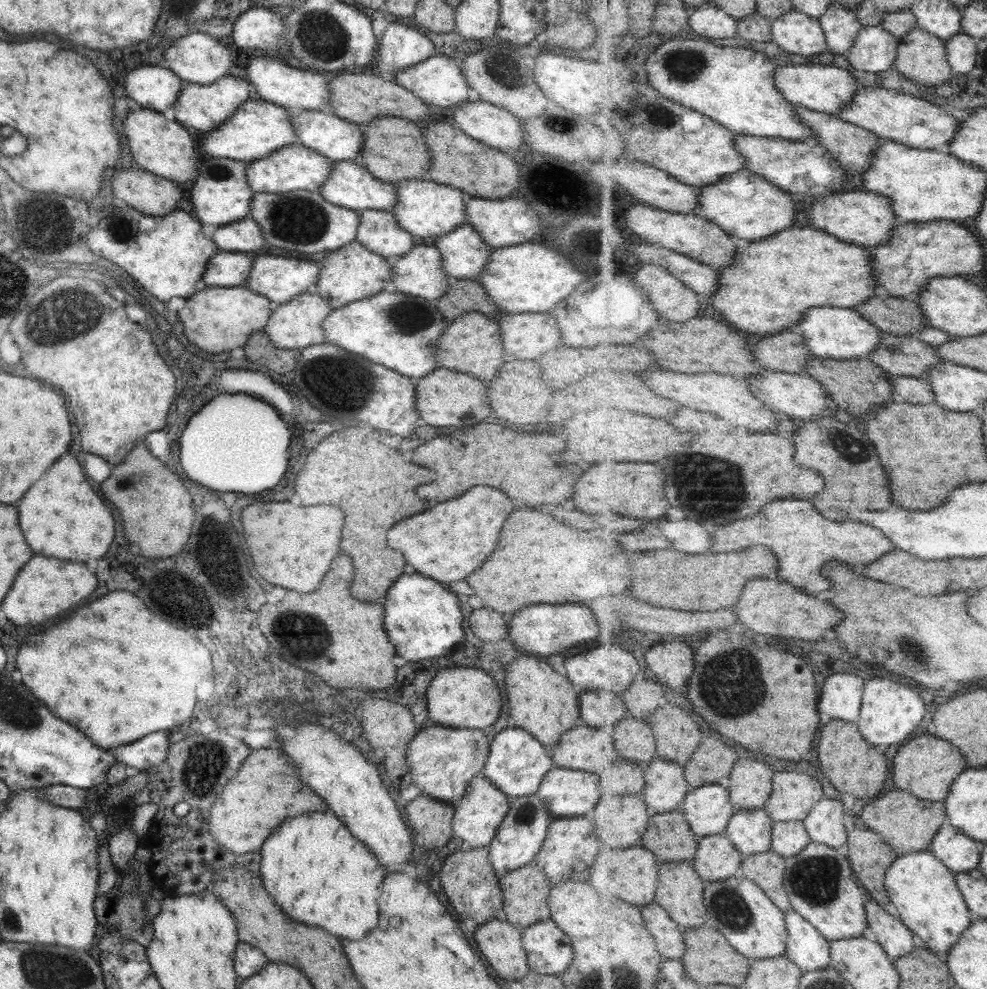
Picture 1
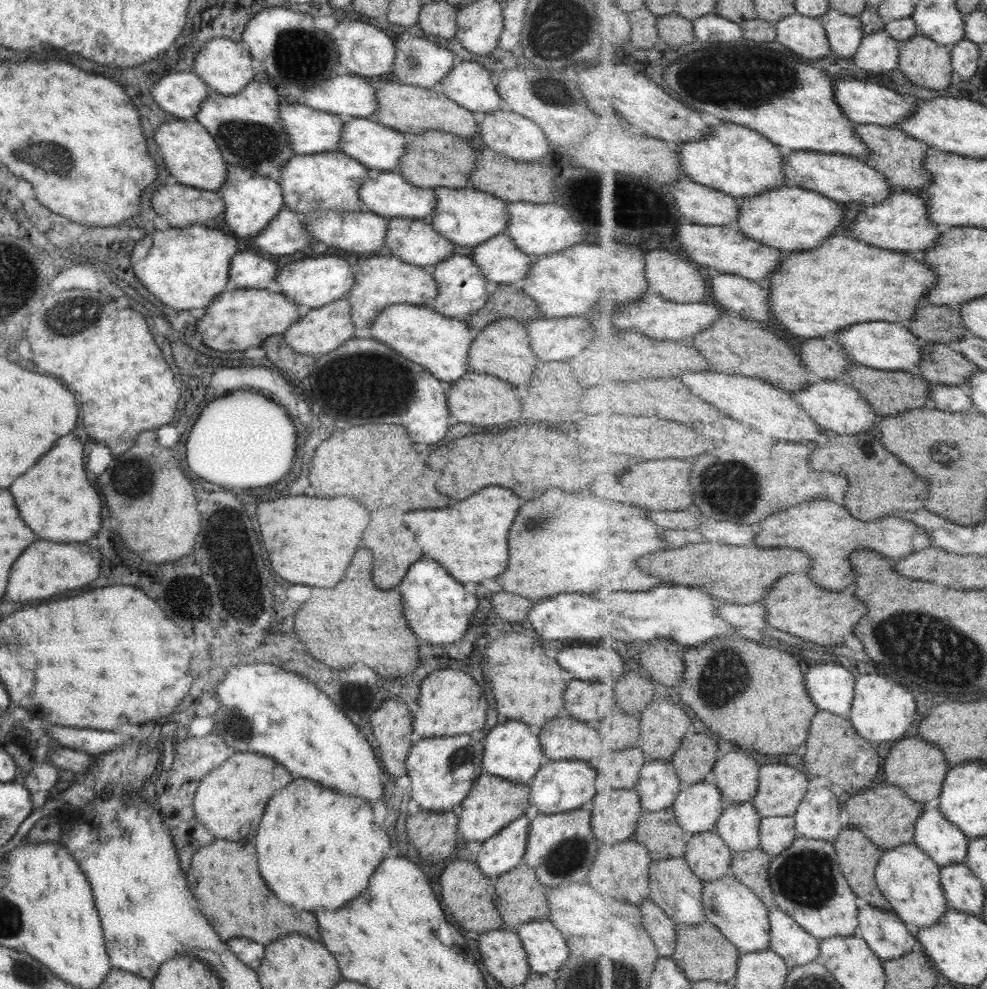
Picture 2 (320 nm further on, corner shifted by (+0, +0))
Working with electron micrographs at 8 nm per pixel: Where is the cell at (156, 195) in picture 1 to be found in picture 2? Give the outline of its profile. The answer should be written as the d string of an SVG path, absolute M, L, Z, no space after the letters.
M181 183L164 184L153 191L152 196L150 202L155 214L165 219L171 227L205 226L205 222L219 218L225 210L217 192L199 190Z

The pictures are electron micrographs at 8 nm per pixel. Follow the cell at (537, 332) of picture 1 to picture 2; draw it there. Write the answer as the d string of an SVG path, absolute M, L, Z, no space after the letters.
M529 314L525 328L537 360L541 356L545 358L545 362L561 360L581 352L581 348L587 346L595 336L593 328L589 328L587 322L589 320L582 316L536 320Z

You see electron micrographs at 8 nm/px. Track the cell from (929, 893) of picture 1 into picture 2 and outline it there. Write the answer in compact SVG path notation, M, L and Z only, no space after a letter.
M915 842L905 843L884 851L884 856L876 868L876 881L881 893L893 905L896 914L901 916L906 923L916 929L932 927L940 922L951 908L942 885L942 867Z

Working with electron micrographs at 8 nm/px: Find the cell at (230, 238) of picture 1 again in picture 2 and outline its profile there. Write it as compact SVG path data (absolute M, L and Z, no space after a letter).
M282 207L257 236L251 238L253 246L261 248L259 254L289 256L312 242L303 224L303 216L297 211Z

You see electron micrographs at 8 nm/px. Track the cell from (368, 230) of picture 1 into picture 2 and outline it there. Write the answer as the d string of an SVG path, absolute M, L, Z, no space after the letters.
M389 218L385 248L404 264L431 269L453 256L455 246L444 239L427 221Z

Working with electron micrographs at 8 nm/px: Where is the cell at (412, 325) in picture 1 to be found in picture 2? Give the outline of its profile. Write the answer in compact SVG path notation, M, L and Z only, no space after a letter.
M391 304L383 308L369 328L371 338L379 340L397 354L425 367L437 380L449 385L468 370L467 353L474 332L461 319L443 316L425 306Z

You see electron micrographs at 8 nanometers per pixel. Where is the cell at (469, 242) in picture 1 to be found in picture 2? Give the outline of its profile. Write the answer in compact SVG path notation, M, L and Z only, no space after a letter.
M505 233L471 247L470 257L491 287L517 286L526 277L533 261Z

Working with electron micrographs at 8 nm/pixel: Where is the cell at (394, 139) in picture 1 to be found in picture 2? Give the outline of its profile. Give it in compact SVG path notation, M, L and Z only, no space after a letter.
M427 131L409 136L398 162L397 172L416 188L465 189L470 185L470 172L474 170L474 144L461 140L448 132Z

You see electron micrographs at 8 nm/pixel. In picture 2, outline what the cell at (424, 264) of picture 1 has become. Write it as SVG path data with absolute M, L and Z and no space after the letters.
M455 253L447 260L437 263L429 269L429 272L437 283L438 295L425 304L425 307L437 311L443 316L458 320L463 319L470 312L479 310L489 297L492 287L482 275L481 269L472 262L470 256Z

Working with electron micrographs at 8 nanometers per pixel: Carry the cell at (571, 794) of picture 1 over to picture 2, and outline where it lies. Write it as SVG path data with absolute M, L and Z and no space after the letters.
M555 760L541 765L533 778L528 782L528 804L535 806L537 812L555 814L579 808L581 804L589 804L591 796L597 791L594 787L596 772L589 768L585 762L579 760Z

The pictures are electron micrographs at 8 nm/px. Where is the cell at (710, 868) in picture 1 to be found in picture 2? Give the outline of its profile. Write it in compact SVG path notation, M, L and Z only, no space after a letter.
M716 831L690 835L684 856L698 877L704 882L715 881L731 873L733 849Z

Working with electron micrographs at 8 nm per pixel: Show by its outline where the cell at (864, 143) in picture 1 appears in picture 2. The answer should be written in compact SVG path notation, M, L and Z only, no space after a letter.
M852 123L853 132L859 134L865 146L869 148L867 163L879 172L882 172L894 189L917 190L927 189L932 181L931 173L926 167L928 154L933 151L925 142L909 136L907 132L901 132L897 127L883 127L878 124Z

